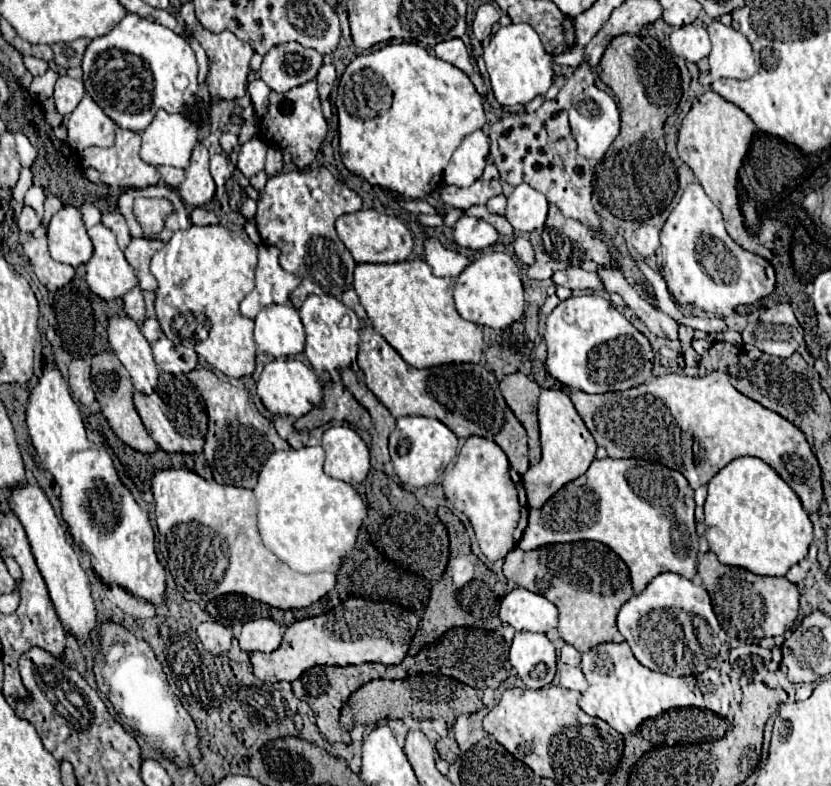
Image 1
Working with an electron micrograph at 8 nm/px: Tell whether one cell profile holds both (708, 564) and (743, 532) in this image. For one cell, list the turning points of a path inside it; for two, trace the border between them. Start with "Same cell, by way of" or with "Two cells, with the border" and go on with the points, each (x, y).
Two cells, with the border (710, 551), (713, 551), (723, 564), (740, 566), (749, 570), (749, 572), (754, 572), (761, 576), (785, 577)

